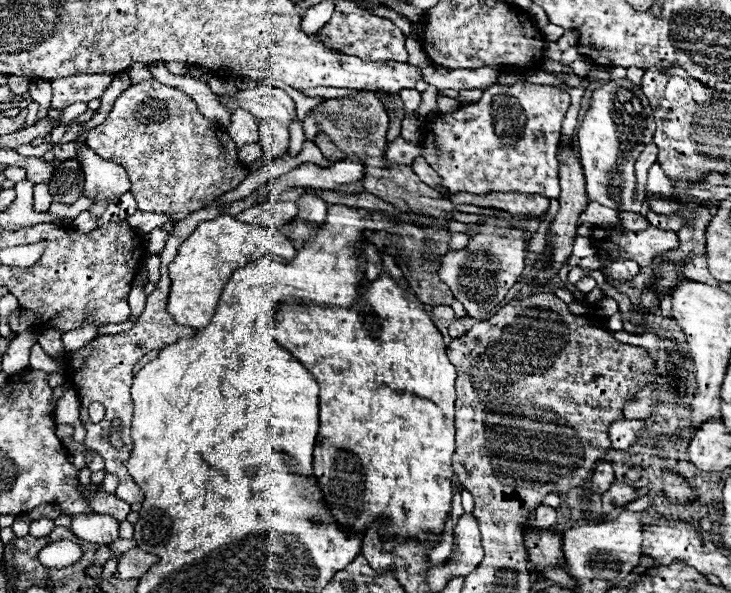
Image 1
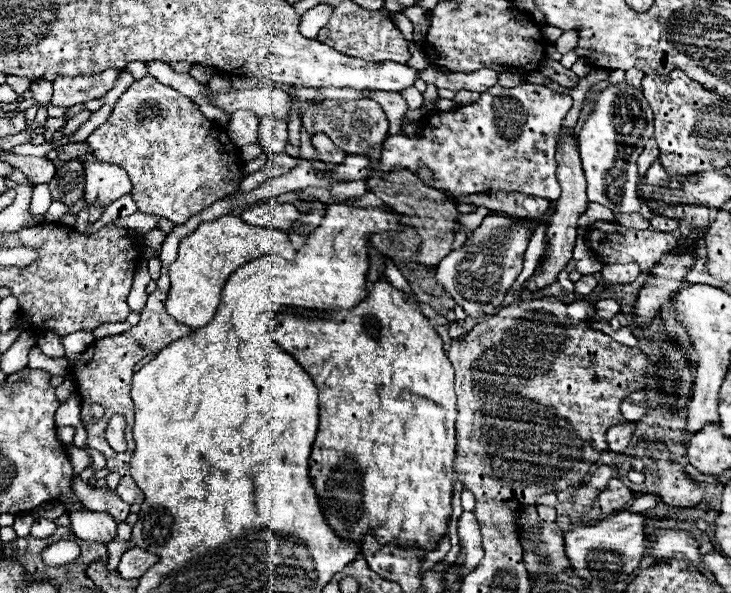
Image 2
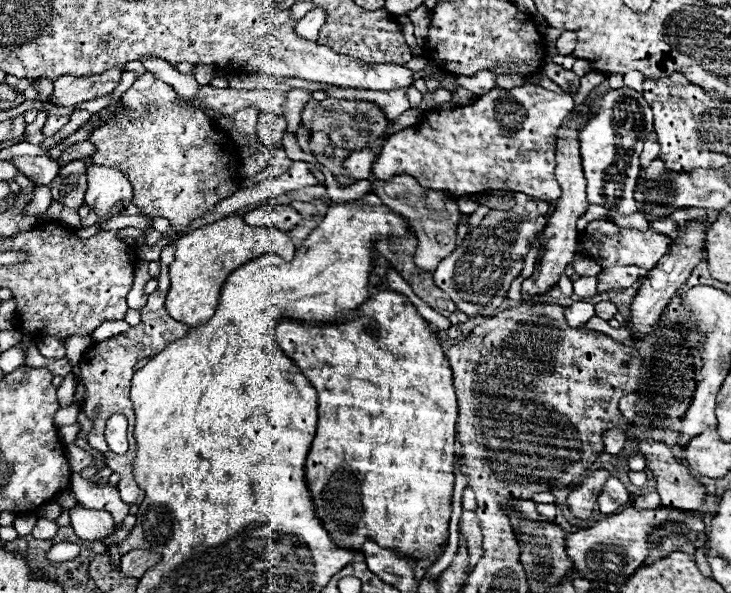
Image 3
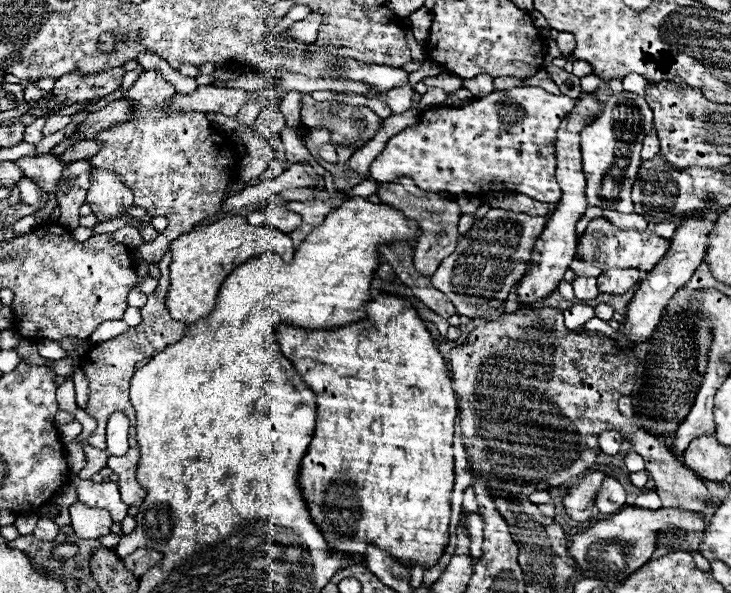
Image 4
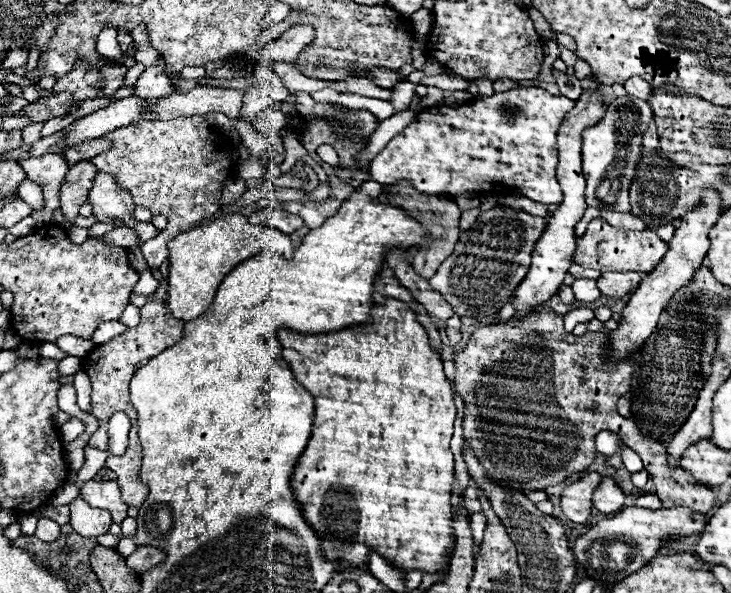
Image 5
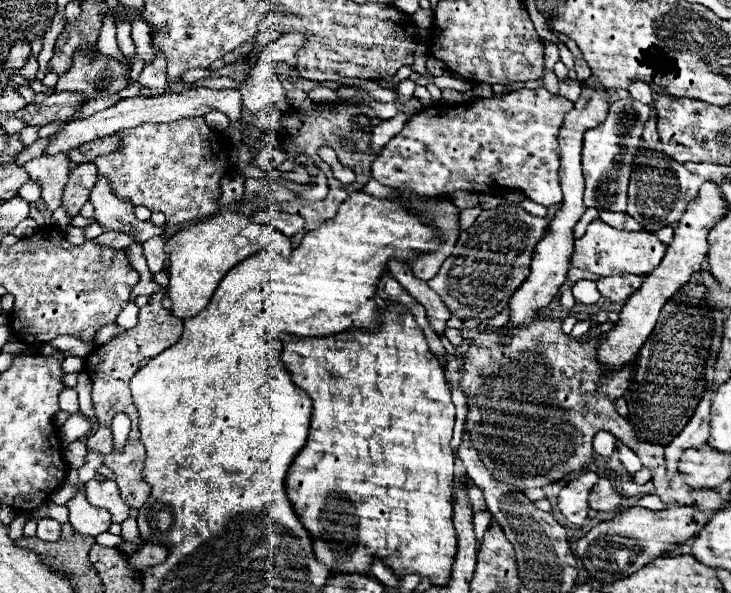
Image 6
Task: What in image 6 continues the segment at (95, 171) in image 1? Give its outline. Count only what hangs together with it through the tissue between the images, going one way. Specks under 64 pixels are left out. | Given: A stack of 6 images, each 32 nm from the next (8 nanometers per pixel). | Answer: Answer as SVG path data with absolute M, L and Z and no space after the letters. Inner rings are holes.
M104 176L98 178L90 194L90 202L94 204L96 222L104 228L104 232L126 232L140 244L164 234L162 226L154 226L148 220L138 220L134 216L134 206L130 206L126 200L116 198L112 194L110 182Z

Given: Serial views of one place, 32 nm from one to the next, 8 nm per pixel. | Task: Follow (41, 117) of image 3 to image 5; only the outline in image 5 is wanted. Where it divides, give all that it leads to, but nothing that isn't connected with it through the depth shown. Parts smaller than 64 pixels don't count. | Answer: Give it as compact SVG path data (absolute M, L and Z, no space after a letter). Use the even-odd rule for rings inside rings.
M30 124L22 130L22 140L26 144L34 144L38 138L40 138L40 130L42 130L42 124Z

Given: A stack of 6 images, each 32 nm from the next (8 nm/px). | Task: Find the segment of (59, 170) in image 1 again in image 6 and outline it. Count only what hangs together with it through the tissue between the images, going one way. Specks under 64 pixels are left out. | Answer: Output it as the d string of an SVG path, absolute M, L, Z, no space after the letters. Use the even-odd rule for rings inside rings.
M80 164L72 170L68 186L64 188L62 202L70 216L76 216L80 208L90 200L90 192L96 186L98 168L96 164Z

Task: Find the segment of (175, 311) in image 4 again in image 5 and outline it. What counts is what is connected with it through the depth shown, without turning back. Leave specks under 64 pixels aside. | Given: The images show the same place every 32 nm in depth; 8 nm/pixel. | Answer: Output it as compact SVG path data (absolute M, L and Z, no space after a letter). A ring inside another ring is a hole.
M220 214L216 220L198 222L190 230L180 232L168 242L170 254L170 276L168 276L168 302L174 318L184 322L198 318L214 300L214 294L224 276L240 262L262 250L274 250L284 258L290 258L294 248L286 234L272 226L250 224L242 214Z

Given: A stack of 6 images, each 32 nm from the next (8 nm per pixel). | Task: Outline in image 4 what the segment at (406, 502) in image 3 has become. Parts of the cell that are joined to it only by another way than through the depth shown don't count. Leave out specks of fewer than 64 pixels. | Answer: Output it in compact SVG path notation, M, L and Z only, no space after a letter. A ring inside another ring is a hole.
M380 294L376 300L368 302L366 306L366 318L360 322L354 322L350 326L334 328L334 330L300 330L292 326L278 326L276 336L282 346L282 354L292 362L296 374L302 378L302 382L316 394L316 432L312 436L312 442L306 450L306 456L302 458L302 468L298 474L300 490L304 494L304 500L308 502L310 516L318 528L322 528L324 538L328 542L328 548L334 554L346 554L352 562L358 558L366 558L366 546L374 544L382 552L388 552L396 562L404 566L422 566L422 568L434 568L438 560L444 556L446 546L450 542L450 494L454 486L454 456L452 456L452 436L454 436L454 420L458 414L456 396L452 390L452 380L446 374L446 360L442 358L438 346L428 336L426 326L418 318L418 312L410 306L408 300L392 296L392 294Z

